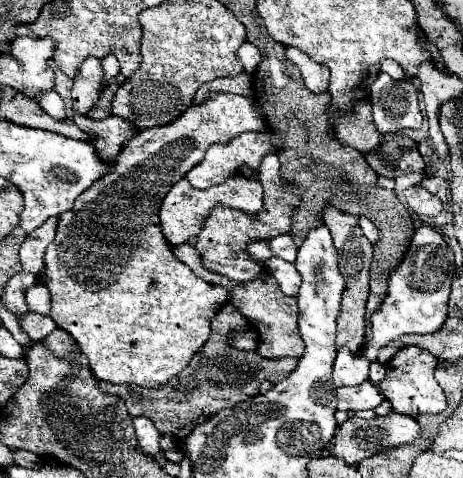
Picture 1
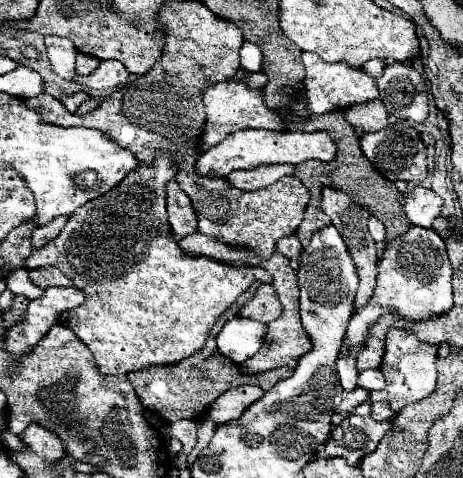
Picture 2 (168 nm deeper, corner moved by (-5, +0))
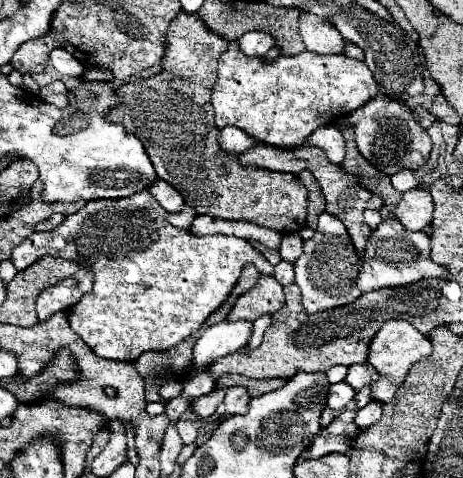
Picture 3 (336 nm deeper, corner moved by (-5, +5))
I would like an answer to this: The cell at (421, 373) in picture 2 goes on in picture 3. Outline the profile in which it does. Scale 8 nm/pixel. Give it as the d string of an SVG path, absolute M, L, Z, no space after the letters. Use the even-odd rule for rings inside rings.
M397 319L397 321L387 321L379 331L377 331L377 335L371 339L371 343L369 343L369 363L377 369L377 373L379 373L379 381L375 381L373 385L371 385L371 395L373 395L373 399L375 401L379 401L379 403L387 403L387 401L391 401L393 399L393 395L395 395L395 391L397 391L397 387L401 385L401 381L405 381L405 377L407 377L407 373L409 373L409 367L415 363L415 361L419 361L419 359L423 359L423 357L427 357L429 353L431 353L431 341L423 335L423 333L419 333L413 325L409 325L409 321L401 321L401 319Z

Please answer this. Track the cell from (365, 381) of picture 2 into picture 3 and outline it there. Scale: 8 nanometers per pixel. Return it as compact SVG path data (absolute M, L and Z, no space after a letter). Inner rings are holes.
M361 363L361 365L349 365L347 367L347 375L345 375L345 383L351 385L355 391L359 391L363 385L369 385L373 381L377 381L377 373L373 369L373 365L369 363Z

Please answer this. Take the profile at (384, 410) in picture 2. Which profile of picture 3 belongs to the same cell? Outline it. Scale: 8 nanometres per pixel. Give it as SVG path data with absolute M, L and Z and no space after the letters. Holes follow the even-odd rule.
M371 401L367 407L359 409L355 415L355 425L359 429L367 429L369 425L373 425L377 419L381 417L381 405L377 401Z

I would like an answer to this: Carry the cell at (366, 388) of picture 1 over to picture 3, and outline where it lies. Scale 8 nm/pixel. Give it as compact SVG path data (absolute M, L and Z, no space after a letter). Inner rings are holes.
M335 383L327 389L327 401L325 401L325 407L329 409L337 409L337 411L343 411L345 405L355 397L355 389L345 385L343 383Z

